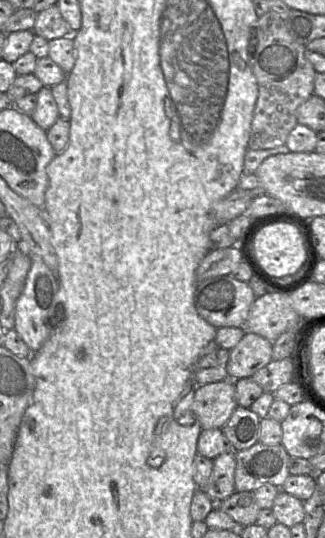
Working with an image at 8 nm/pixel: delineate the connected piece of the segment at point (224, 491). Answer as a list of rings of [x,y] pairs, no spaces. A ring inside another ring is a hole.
[[[235,451],[223,453],[213,459],[213,470],[208,483],[201,488],[214,502],[220,502],[235,492]]]

